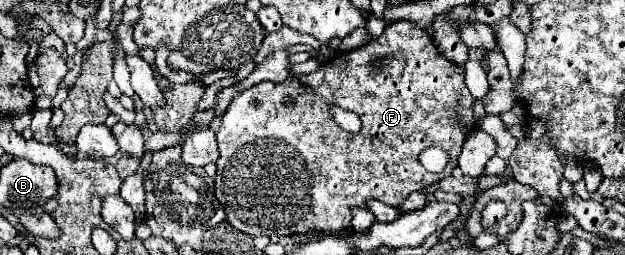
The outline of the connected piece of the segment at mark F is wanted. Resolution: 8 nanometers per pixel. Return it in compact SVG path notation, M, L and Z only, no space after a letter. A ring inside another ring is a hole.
M397 20L389 24L377 40L337 54L311 74L289 78L281 84L261 82L235 96L217 130L219 160L215 196L227 212L227 222L249 236L291 236L313 230L347 230L351 226L351 206L363 208L371 198L399 206L411 192L451 176L463 142L477 128L473 116L475 100L477 98L473 98L465 86L465 68L447 60L423 28L417 28L417 24L409 20ZM377 58L381 58L381 66L371 68ZM303 84L309 84L311 90L305 90ZM285 96L291 96L295 106L285 108ZM329 102L359 114L361 130L351 134L335 124L329 112ZM429 146L441 146L451 156L449 164L439 174L427 172L417 158L419 152Z

